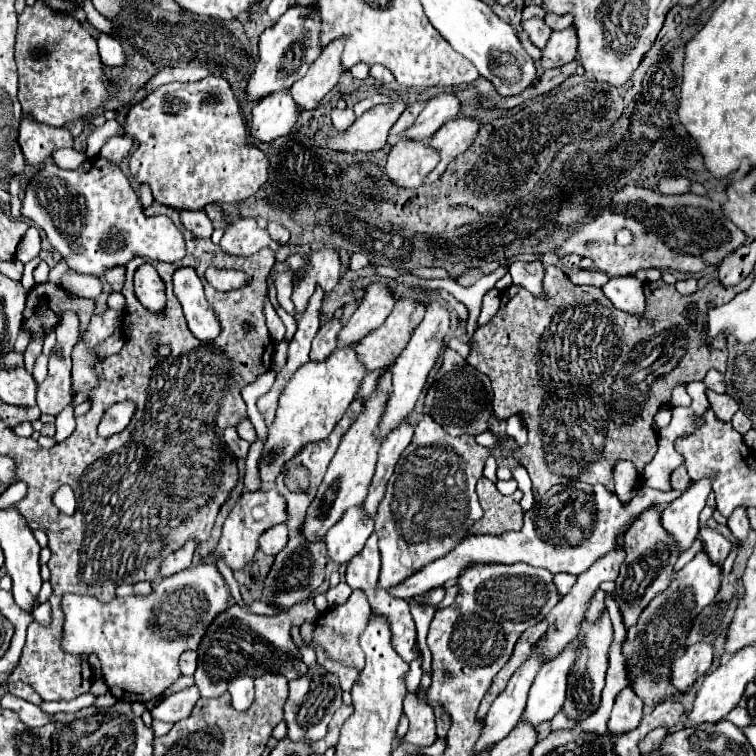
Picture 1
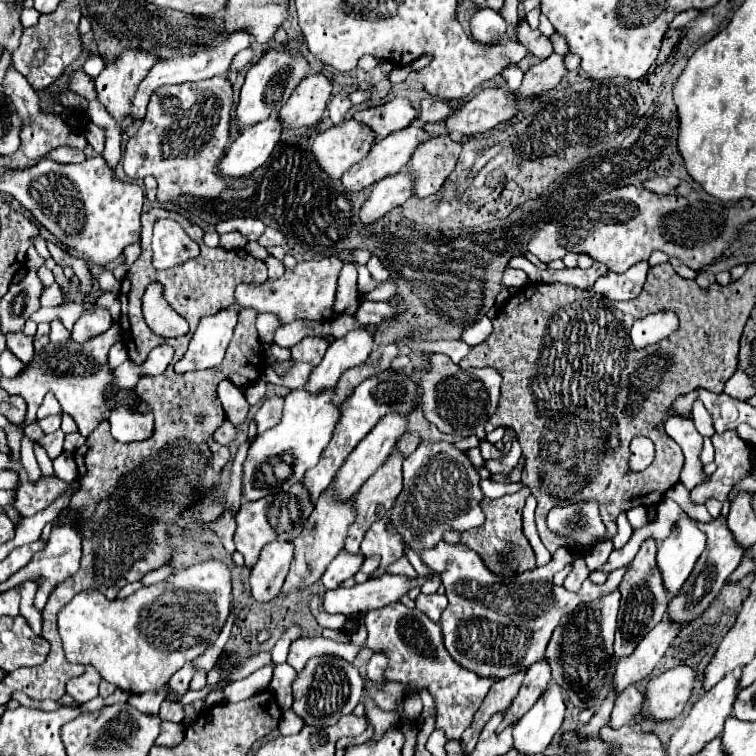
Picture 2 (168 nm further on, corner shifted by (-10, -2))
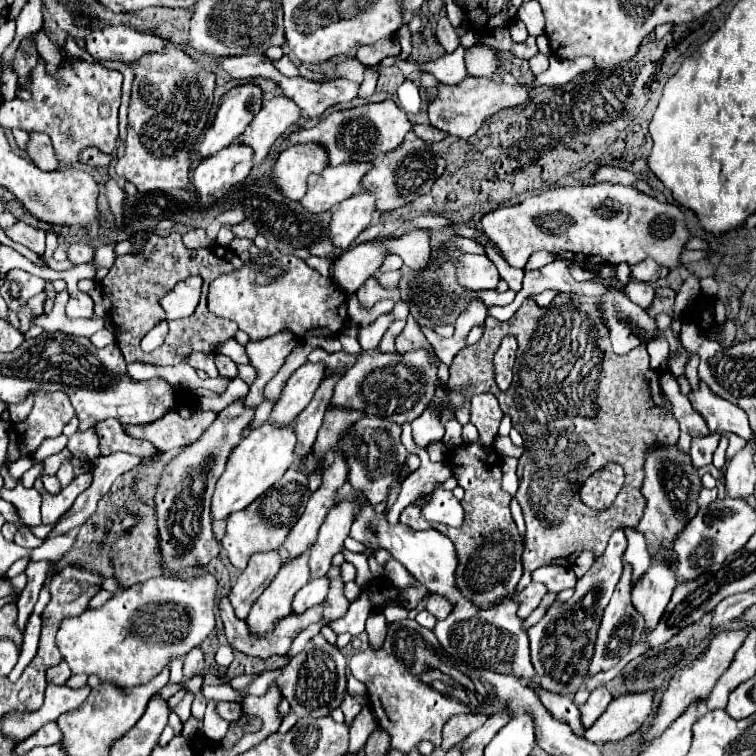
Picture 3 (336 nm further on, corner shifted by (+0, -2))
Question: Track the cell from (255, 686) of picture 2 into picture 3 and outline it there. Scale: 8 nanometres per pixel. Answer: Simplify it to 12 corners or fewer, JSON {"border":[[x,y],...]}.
{"border":[[210,700],[204,716],[204,736],[212,744],[222,744],[228,722],[216,714]]}

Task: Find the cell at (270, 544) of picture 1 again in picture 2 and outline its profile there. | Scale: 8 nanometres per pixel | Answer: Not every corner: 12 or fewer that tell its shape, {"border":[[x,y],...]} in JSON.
{"border":[[270,542],[250,574],[252,596],[268,602],[290,570],[292,542]]}

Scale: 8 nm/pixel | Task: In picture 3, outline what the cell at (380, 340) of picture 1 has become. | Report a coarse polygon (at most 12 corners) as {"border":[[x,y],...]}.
{"border":[[342,374],[328,378],[312,402],[292,422],[294,454],[306,456],[322,426],[324,410],[332,400],[334,384]]}

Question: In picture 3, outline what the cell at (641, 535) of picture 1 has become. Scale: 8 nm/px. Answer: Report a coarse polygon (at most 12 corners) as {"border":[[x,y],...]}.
{"border":[[626,564],[594,642],[588,676],[610,670],[642,638]]}

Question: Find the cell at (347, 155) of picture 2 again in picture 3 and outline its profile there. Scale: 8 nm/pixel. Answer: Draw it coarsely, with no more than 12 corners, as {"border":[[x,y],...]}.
{"border":[[290,146],[278,154],[270,184],[300,200],[310,174],[328,166],[320,146]]}

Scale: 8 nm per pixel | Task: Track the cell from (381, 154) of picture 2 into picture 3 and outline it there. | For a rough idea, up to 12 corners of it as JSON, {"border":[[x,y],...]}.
{"border":[[348,162],[308,178],[300,206],[320,214],[358,194],[372,164]]}

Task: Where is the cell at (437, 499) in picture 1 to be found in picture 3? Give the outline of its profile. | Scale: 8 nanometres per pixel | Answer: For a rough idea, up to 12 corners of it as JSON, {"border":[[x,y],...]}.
{"border":[[440,484],[422,506],[430,522],[460,526],[464,510]]}

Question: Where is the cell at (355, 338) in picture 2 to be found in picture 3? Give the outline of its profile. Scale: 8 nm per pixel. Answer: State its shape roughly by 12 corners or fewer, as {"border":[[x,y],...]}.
{"border":[[302,364],[286,382],[268,422],[288,426],[312,400],[324,364]]}

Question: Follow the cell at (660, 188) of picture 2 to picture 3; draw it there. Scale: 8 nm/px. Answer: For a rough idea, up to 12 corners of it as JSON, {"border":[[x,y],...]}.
{"border":[[600,166],[594,182],[630,186],[638,176],[624,168]]}

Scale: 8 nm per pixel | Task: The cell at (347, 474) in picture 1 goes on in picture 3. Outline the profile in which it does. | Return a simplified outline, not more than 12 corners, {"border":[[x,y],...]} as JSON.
{"border":[[308,554],[286,562],[246,618],[262,638],[308,582]]}

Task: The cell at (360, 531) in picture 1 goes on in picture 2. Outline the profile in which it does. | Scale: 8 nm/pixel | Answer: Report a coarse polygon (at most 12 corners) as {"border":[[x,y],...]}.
{"border":[[346,552],[330,562],[322,582],[334,590],[364,562],[362,552]]}

